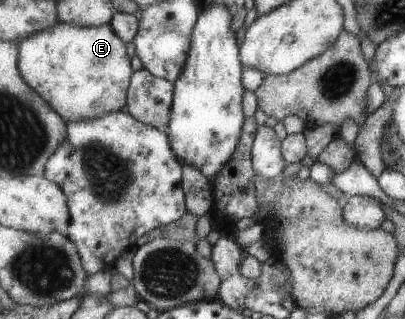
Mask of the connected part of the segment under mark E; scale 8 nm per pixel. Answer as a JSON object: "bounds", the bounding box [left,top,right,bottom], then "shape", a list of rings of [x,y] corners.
{"bounds":[20,21,132,124],"shape":[[[60,21],[56,26],[52,28],[46,28],[46,30],[40,30],[32,36],[28,36],[24,42],[21,42],[20,53],[20,69],[25,80],[41,95],[49,101],[49,104],[53,105],[53,108],[65,118],[68,124],[72,121],[82,120],[94,120],[99,117],[105,116],[107,113],[113,111],[123,111],[128,103],[128,89],[132,83],[132,66],[130,66],[130,56],[126,52],[126,42],[122,40],[122,37],[114,30],[112,23],[105,24],[104,26],[76,26],[76,24],[68,24],[67,22]]]}

